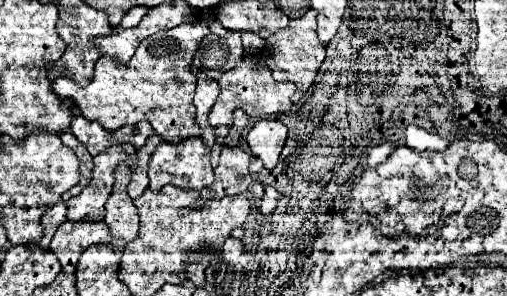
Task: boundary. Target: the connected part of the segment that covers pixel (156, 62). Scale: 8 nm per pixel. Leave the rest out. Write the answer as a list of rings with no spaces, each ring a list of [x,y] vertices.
[[[183,23],[173,29],[163,29],[147,39],[143,39],[129,63],[111,61],[111,57],[101,57],[95,63],[95,75],[91,83],[83,89],[68,77],[62,77],[62,91],[59,79],[53,91],[59,97],[71,97],[81,115],[89,121],[97,121],[107,131],[115,131],[125,125],[135,125],[139,121],[149,121],[165,141],[179,143],[187,137],[199,137],[199,125],[195,123],[195,85],[197,77],[191,71],[193,55],[199,41],[209,33],[205,23]]]

